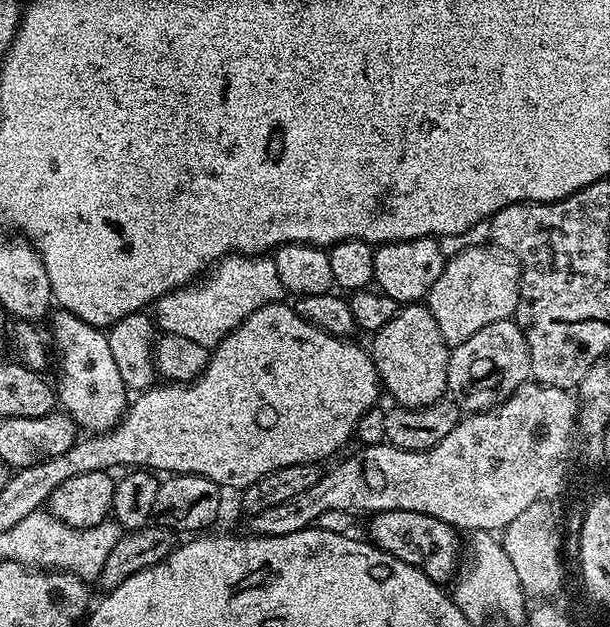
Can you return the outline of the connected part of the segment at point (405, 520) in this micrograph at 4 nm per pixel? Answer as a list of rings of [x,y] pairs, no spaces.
[[[400,509],[381,511],[374,514],[368,521],[371,522],[368,523],[367,529],[365,525],[365,533],[371,544],[417,567],[430,581],[444,583],[443,581],[449,580],[450,582],[456,576],[461,565],[461,557],[459,561],[460,534],[449,523],[441,519],[433,519],[433,515]]]

